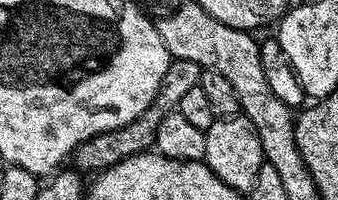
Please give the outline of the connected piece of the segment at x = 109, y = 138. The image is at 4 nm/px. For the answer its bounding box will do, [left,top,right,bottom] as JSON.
[73,58,201,174]

